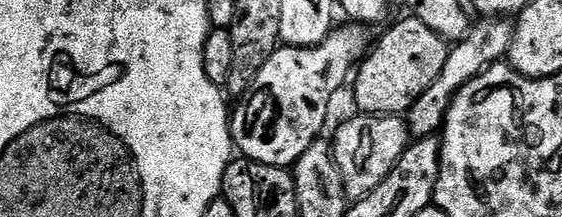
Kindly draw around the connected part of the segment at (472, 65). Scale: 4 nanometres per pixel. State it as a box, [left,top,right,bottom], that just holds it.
[407,17,513,140]

